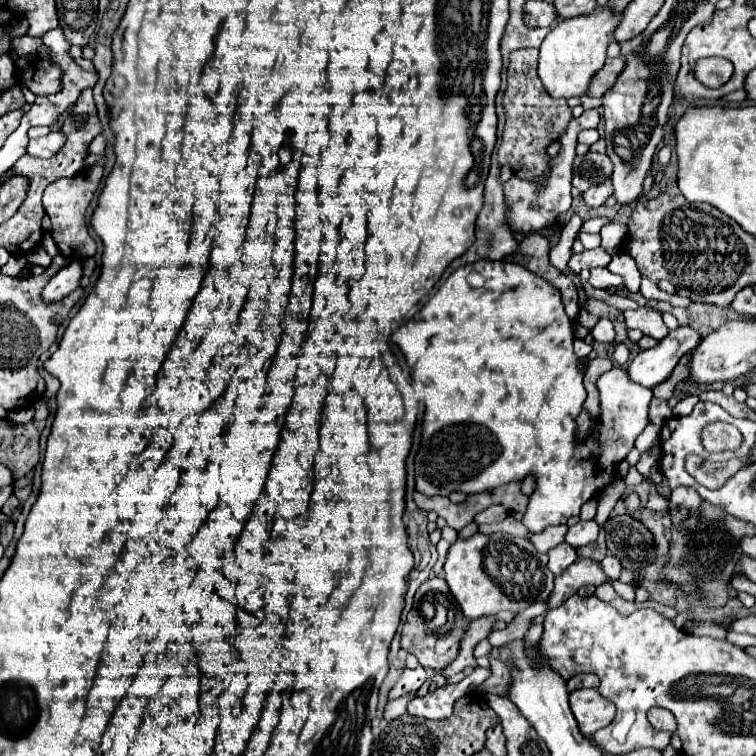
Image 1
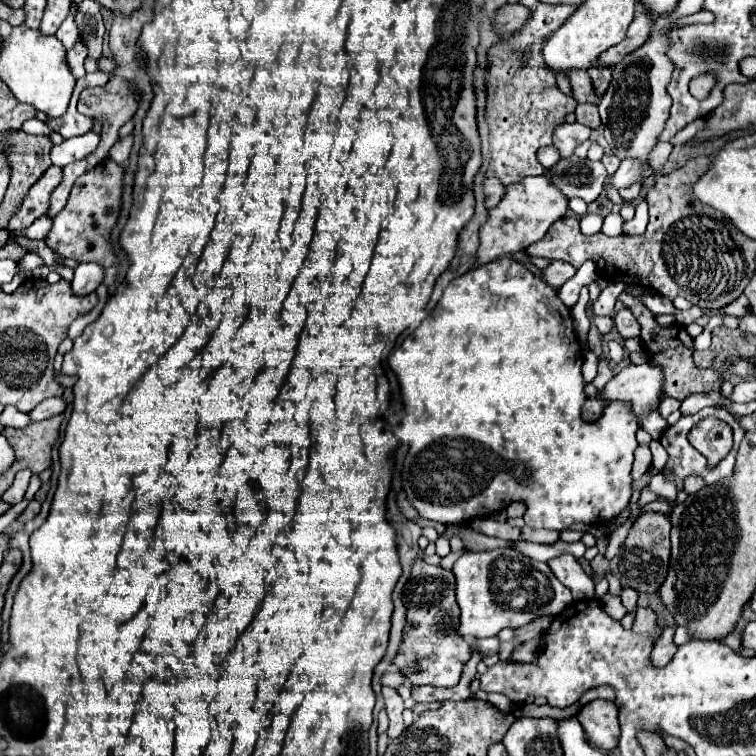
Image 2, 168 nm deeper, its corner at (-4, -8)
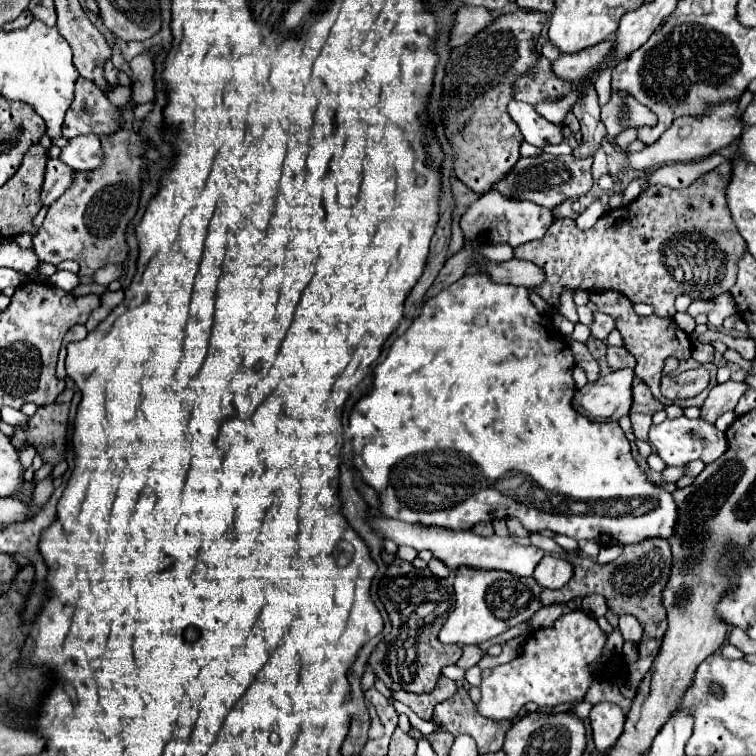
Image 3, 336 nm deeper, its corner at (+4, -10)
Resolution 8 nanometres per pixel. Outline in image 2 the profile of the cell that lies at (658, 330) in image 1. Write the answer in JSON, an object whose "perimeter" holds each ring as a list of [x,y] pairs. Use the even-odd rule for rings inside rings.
{"perimeter":[[[622,309],[614,315],[614,323],[616,323],[616,329],[618,333],[628,339],[628,337],[640,337],[640,325],[636,321],[636,317],[632,315],[630,309]]]}

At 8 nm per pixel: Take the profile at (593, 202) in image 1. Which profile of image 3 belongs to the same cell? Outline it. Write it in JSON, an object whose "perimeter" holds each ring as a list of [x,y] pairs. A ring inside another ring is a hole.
{"perimeter":[[[720,103],[720,107],[712,107],[712,111],[708,115],[704,115],[704,119],[692,119],[692,117],[674,119],[670,129],[666,129],[654,145],[650,145],[642,151],[630,153],[628,165],[632,169],[642,171],[642,169],[650,169],[654,165],[670,163],[670,161],[696,161],[696,159],[704,159],[704,157],[712,155],[714,151],[730,145],[734,139],[740,137],[742,119],[736,117],[736,105],[738,103]]]}

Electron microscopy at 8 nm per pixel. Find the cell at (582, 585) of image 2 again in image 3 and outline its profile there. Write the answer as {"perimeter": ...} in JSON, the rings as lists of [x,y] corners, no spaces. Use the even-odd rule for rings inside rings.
{"perimeter":[[[544,555],[532,575],[544,589],[560,589],[572,579],[572,565],[566,559]]]}

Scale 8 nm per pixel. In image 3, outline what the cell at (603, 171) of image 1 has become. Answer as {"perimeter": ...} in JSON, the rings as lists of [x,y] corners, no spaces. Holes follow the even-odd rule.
{"perimeter":[[[540,153],[536,157],[520,157],[518,163],[512,167],[510,173],[506,173],[498,183],[494,183],[494,191],[500,191],[508,199],[518,201],[532,201],[542,207],[556,207],[564,199],[574,199],[590,191],[592,187],[592,157],[588,159],[576,159],[572,155],[546,155]]]}

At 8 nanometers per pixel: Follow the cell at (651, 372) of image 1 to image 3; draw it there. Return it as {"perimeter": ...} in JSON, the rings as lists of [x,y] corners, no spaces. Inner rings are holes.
{"perimeter":[[[620,369],[620,371],[612,371],[606,377],[596,379],[594,383],[586,383],[582,389],[578,389],[574,393],[572,405],[580,414],[594,422],[618,421],[622,415],[628,415],[630,405],[632,405],[632,377],[634,371],[632,369]]]}

